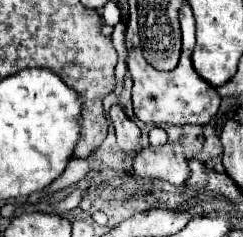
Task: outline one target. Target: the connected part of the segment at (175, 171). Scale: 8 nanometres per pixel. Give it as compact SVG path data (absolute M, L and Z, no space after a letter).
M165 144L163 148L143 148L133 158L133 172L131 178L161 178L177 188L185 186L189 180L189 162L183 154L183 146L177 144Z

